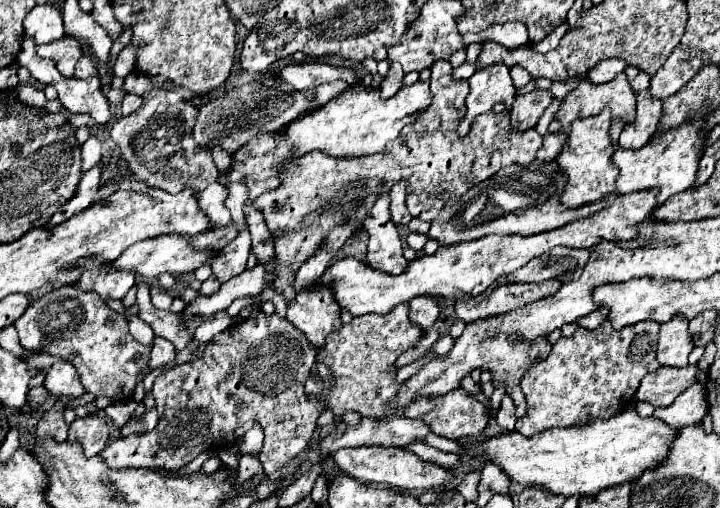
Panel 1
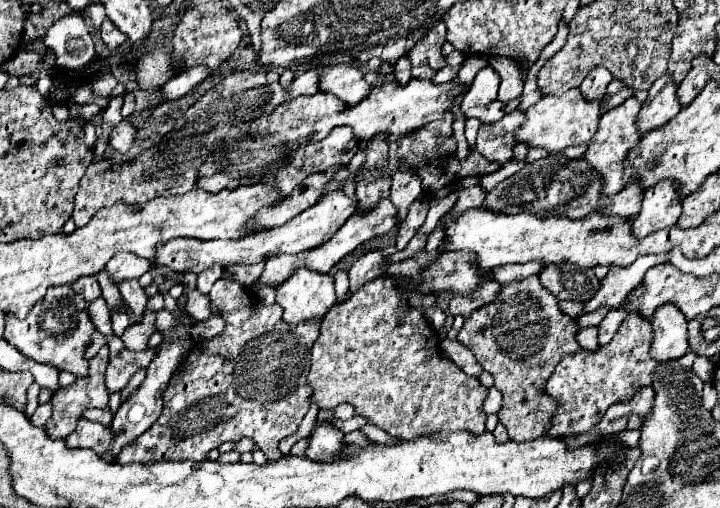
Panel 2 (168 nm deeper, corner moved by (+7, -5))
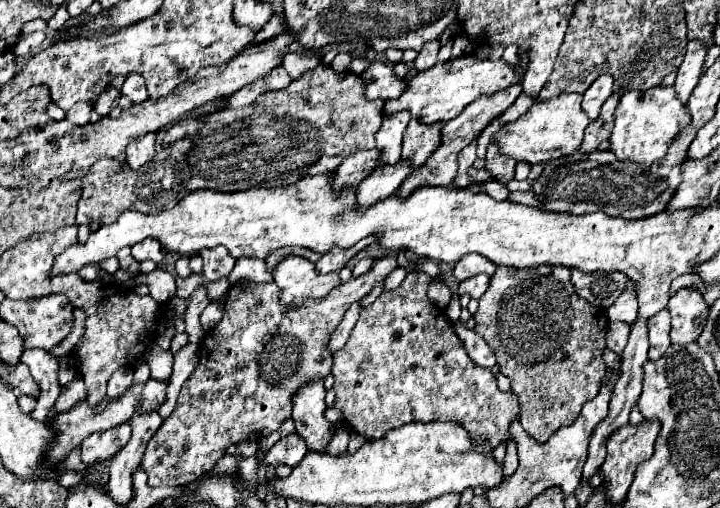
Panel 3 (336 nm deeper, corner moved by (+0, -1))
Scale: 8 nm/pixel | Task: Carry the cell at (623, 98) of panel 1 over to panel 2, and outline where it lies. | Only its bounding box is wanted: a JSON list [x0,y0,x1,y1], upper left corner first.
[514,89,600,153]

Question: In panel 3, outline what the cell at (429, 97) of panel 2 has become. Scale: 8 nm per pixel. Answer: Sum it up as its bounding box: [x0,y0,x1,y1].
[383,55,527,125]

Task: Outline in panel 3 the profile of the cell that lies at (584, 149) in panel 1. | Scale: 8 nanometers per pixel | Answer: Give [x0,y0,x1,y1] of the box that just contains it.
[609,87,689,167]

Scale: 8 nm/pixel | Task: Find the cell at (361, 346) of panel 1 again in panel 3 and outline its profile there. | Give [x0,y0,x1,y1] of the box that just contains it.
[333,271,517,449]

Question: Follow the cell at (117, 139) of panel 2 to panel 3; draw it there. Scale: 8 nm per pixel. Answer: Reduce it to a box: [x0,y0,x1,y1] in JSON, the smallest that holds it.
[125,133,155,169]

